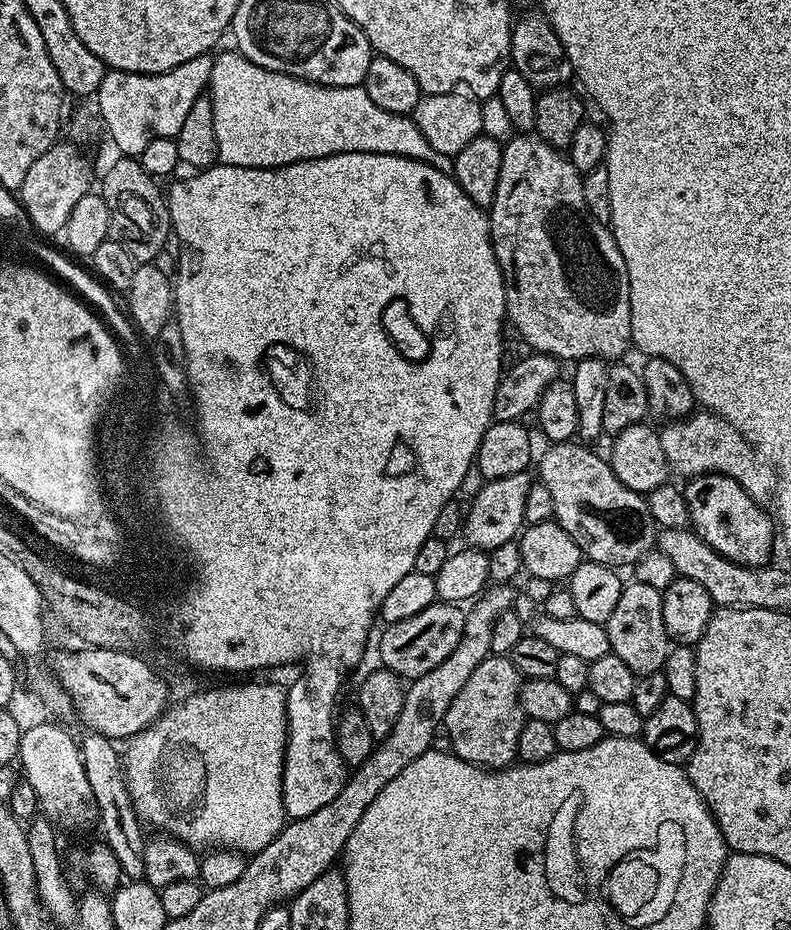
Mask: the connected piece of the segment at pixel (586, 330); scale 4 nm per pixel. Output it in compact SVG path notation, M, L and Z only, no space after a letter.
M519 134L513 135L511 139L507 141L503 145L504 153L502 154L502 170L500 171L500 177L498 178L498 190L494 194L494 202L492 203L492 207L490 209L490 231L492 234L492 249L494 250L494 254L498 258L498 262L500 263L500 269L504 272L504 284L508 288L506 290L506 306L508 307L508 315L507 319L510 321L511 327L512 324L514 327L520 331L520 336L525 340L526 343L529 344L531 351L533 353L541 352L542 354L546 354L547 356L552 356L555 360L561 362L577 362L582 359L590 359L592 357L599 357L605 362L616 362L621 359L620 356L623 354L627 348L630 348L632 344L632 335L630 334L630 278L626 274L626 262L622 262L622 250L618 250L618 246L614 242L614 238L612 237L611 227L607 223L601 222L599 224L598 221L592 217L592 212L588 209L588 200L584 197L584 184L582 181L582 173L578 171L572 165L572 161L568 159L567 155L559 148L552 148L547 144L544 140L540 139L539 136L535 134L529 134L529 136L519 136Z

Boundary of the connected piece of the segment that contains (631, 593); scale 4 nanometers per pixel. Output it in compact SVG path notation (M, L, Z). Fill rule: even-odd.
M631 581L625 585L613 613L605 624L612 652L621 658L637 677L661 671L672 649L662 617L662 596L661 589Z

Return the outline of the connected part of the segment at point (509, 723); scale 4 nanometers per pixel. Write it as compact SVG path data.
M489 654L470 674L466 686L458 690L458 698L450 702L450 710L444 715L443 731L448 731L451 751L466 762L489 770L503 770L517 759L518 736L522 733L526 717L520 705L520 685L522 677L508 656Z

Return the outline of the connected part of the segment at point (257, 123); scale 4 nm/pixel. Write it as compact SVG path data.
M231 51L213 59L212 76L207 87L213 104L219 163L243 168L281 168L287 164L317 160L343 152L369 152L405 156L411 160L426 162L434 166L434 170L452 172L453 157L434 150L411 115L390 114L390 110L374 106L374 101L370 94L366 94L363 86L335 88L312 84L309 80L299 80L290 74L266 70L250 62L240 51Z

